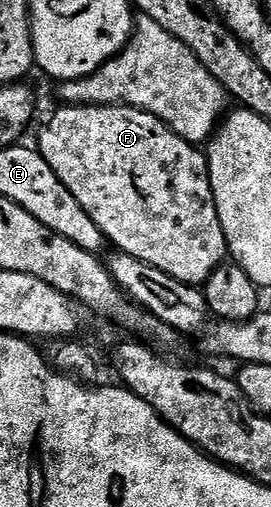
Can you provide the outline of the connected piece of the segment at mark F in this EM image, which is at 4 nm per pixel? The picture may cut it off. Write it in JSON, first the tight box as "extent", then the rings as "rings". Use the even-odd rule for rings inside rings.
{"extent":[36,104,228,286],"rings":[[[66,104],[54,112],[54,117],[42,128],[36,143],[37,152],[42,155],[44,162],[52,166],[56,178],[68,186],[72,198],[80,202],[80,206],[90,217],[96,226],[100,226],[102,235],[117,251],[132,254],[132,258],[140,258],[140,262],[148,262],[148,266],[156,266],[156,270],[164,270],[172,278],[176,278],[185,284],[195,286],[205,285],[206,279],[220,267],[227,259],[228,249],[224,226],[220,226],[220,214],[216,210],[216,202],[212,194],[212,182],[210,181],[210,162],[207,153],[201,147],[190,144],[184,138],[180,138],[166,125],[156,114],[148,114],[139,108],[132,108],[128,104]]]}

